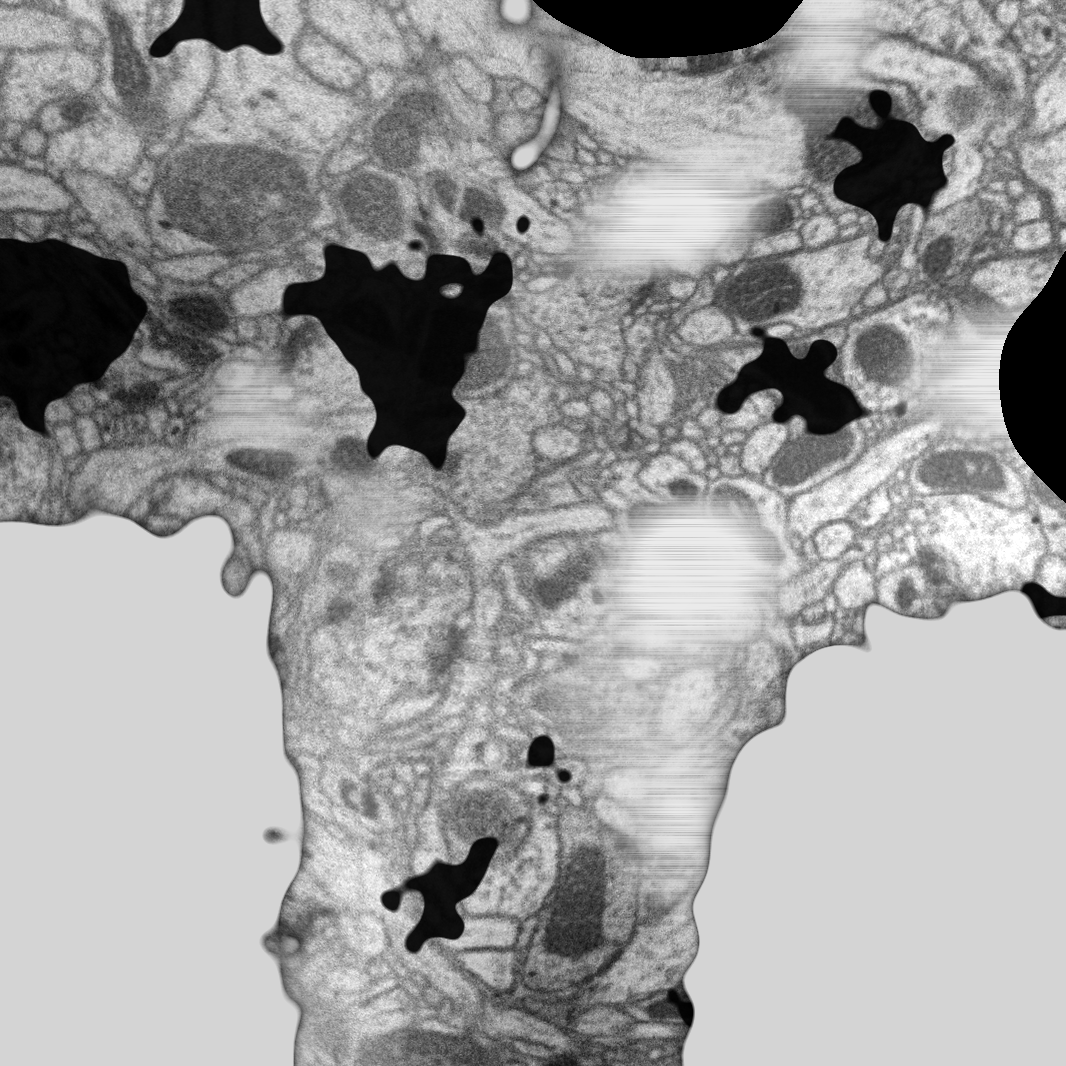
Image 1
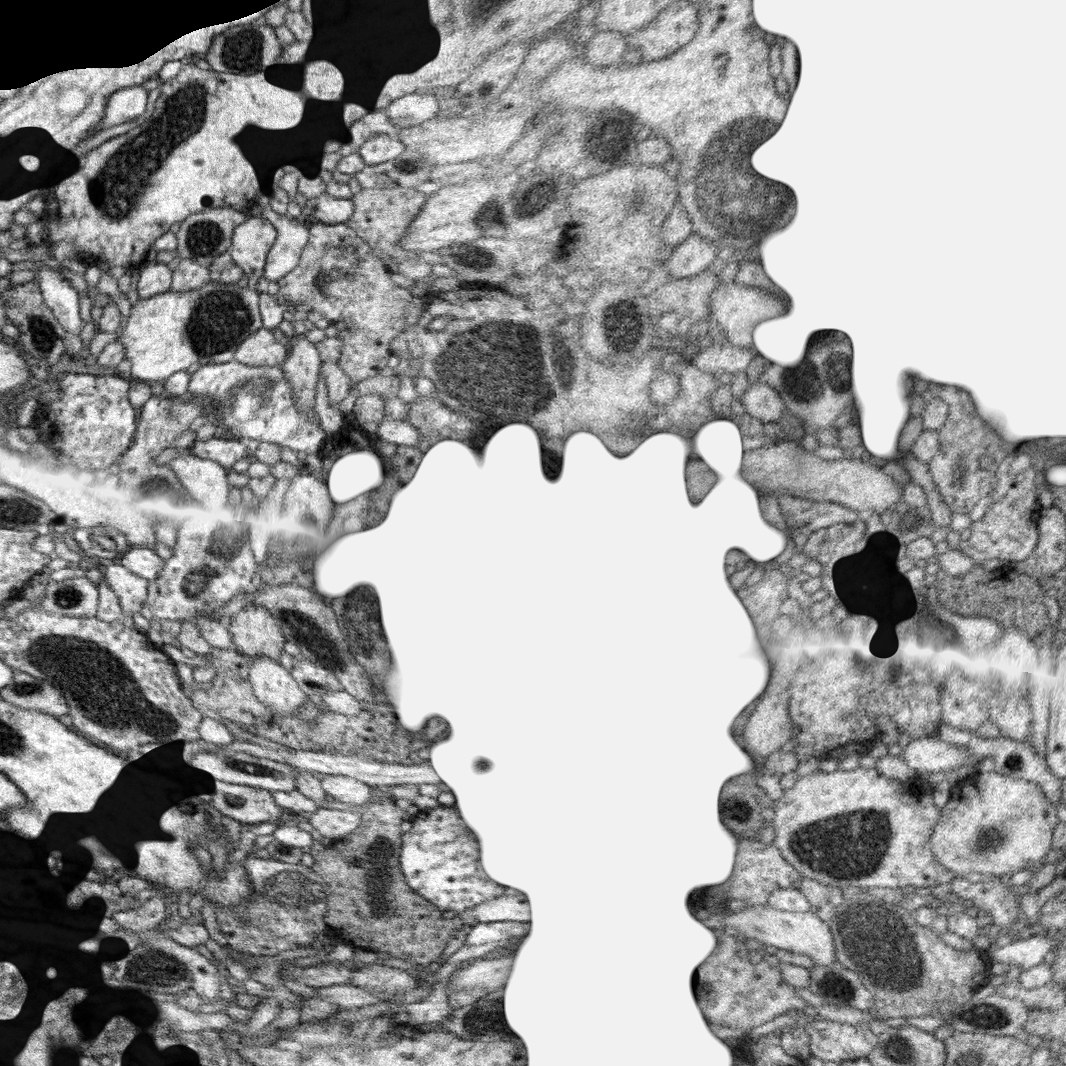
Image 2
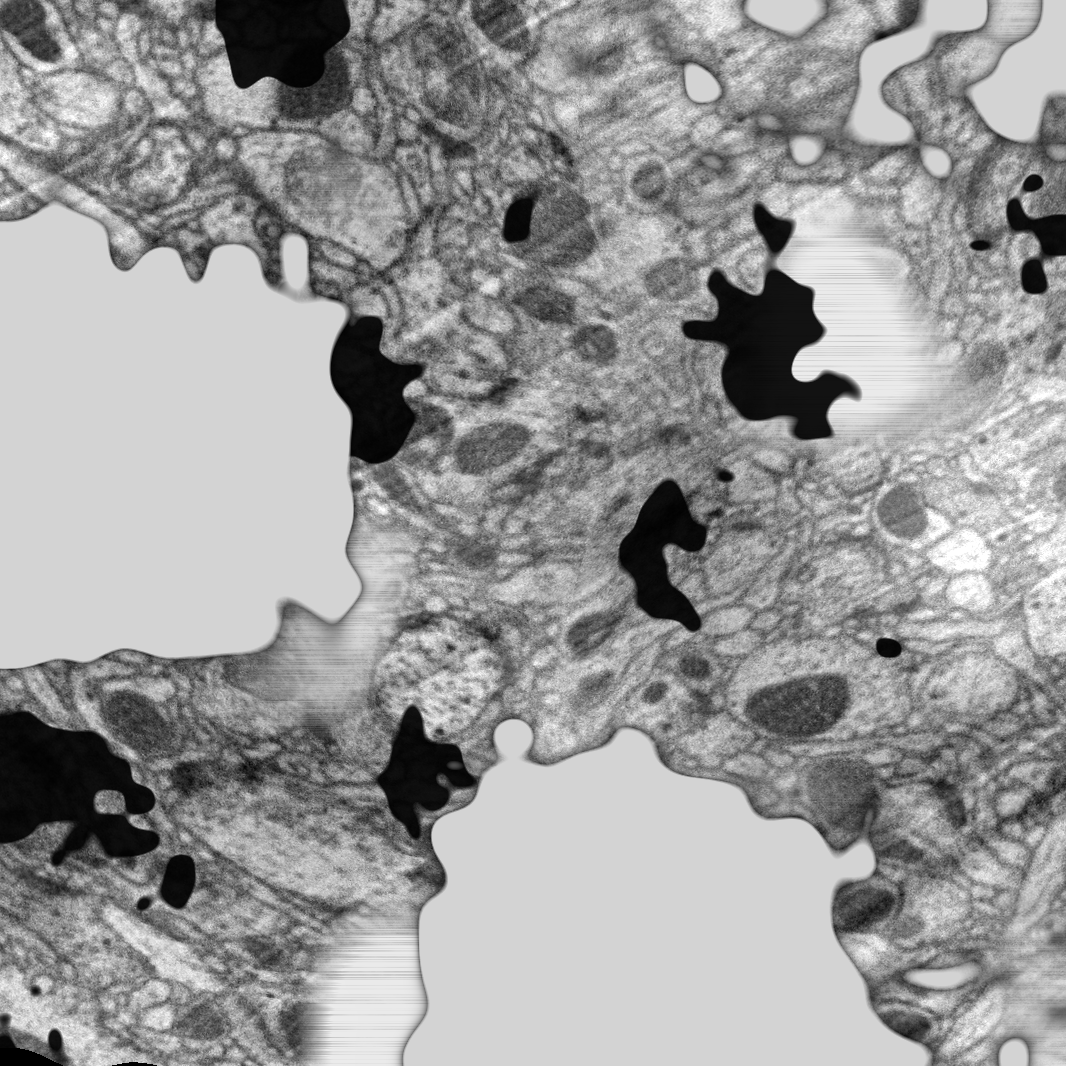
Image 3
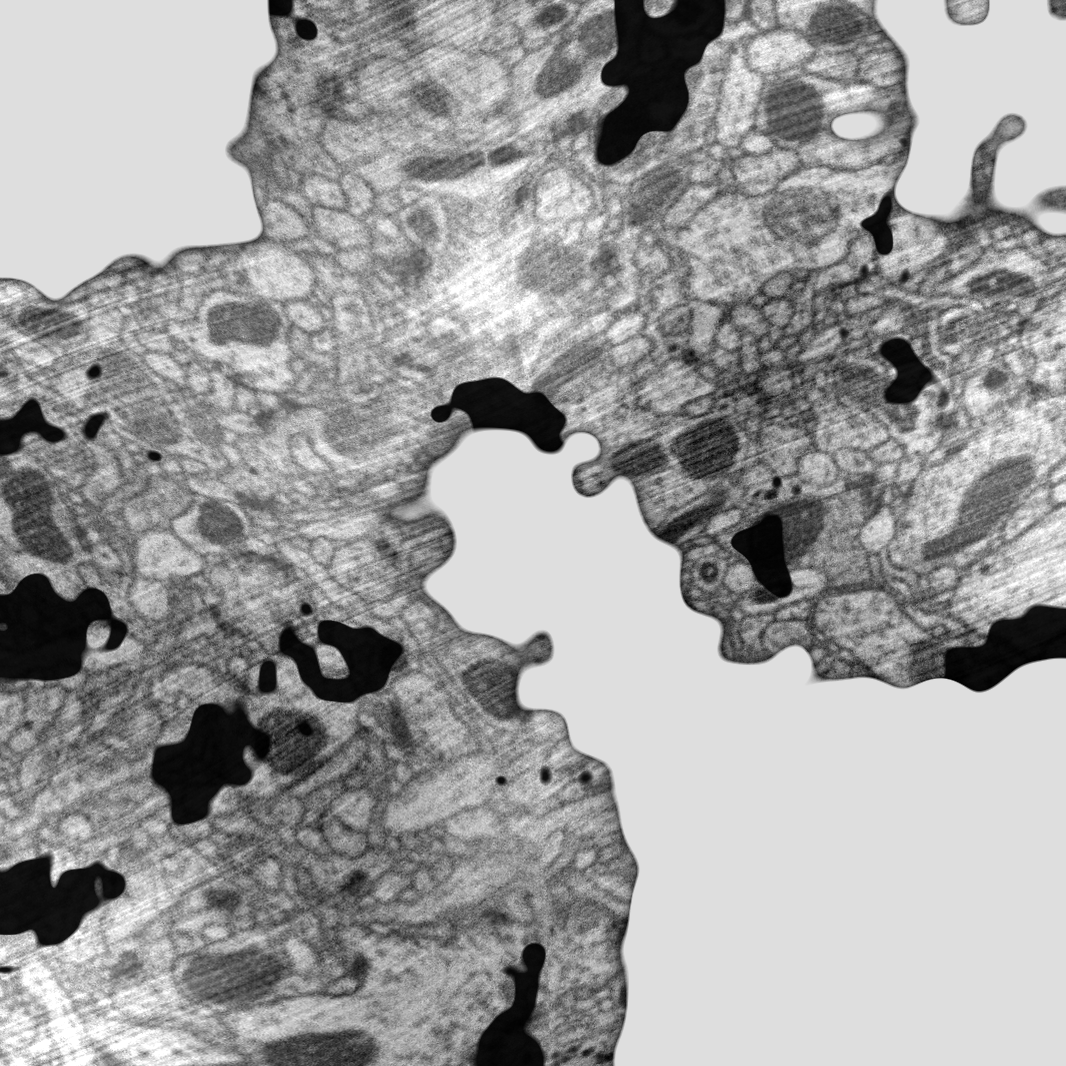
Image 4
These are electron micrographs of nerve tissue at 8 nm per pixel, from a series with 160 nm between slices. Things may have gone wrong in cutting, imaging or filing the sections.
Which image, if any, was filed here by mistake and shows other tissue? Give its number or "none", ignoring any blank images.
none

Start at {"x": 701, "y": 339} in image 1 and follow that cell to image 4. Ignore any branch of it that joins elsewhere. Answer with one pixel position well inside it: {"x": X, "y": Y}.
{"x": 754, "y": 175}

